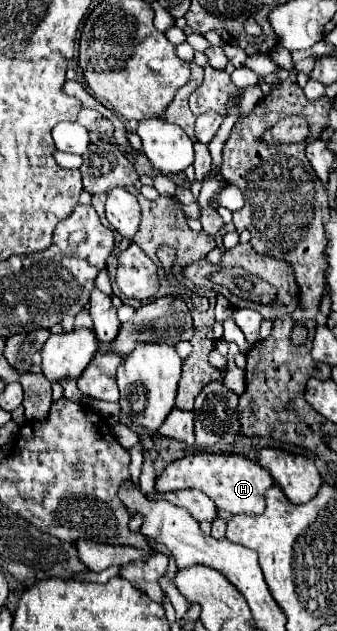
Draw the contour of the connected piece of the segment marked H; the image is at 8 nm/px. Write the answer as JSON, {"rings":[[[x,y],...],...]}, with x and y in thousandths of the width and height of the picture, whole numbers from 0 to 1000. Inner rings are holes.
{"rings":[[[573,719],[549,723],[525,732],[507,732],[490,748],[466,758],[460,777],[466,780],[513,780],[513,777],[549,777],[579,773],[608,780],[650,808],[668,808],[680,815],[733,815],[763,818],[786,808],[786,777],[804,773],[816,764],[804,751],[774,742],[763,732],[745,732],[721,723],[697,719]]]}

